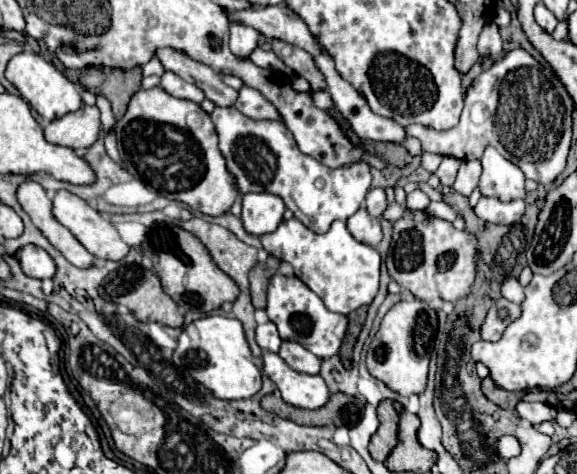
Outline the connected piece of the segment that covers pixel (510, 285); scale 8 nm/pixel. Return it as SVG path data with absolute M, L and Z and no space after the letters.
M506 277L504 283L502 283L502 295L504 295L508 301L522 303L522 299L524 299L524 289L522 289L522 285L520 285L518 279Z

